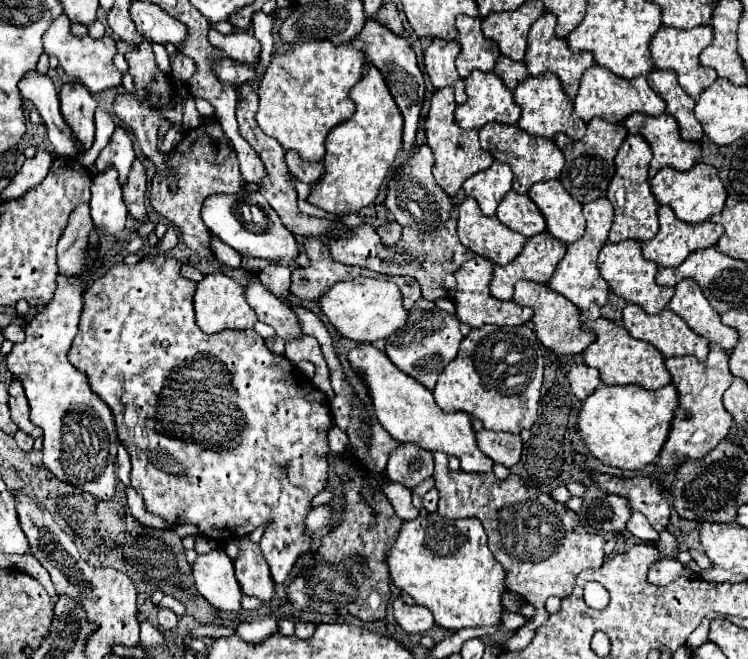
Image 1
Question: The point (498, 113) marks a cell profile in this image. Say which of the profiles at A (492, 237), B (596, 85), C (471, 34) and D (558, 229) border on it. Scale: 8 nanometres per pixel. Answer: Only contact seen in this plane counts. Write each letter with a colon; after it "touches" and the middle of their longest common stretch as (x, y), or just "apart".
A: apart
B: apart
C: touches (478, 70)
D: apart

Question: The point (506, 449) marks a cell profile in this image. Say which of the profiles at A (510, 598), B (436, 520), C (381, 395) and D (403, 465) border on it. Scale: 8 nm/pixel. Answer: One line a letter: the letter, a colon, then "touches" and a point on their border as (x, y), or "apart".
A: apart
B: apart
C: touches (482, 450)
D: apart

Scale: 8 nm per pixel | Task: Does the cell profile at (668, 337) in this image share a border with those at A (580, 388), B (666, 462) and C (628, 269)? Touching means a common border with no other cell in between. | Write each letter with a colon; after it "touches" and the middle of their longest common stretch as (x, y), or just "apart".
A: apart
B: touches (693, 355)
C: touches (644, 309)

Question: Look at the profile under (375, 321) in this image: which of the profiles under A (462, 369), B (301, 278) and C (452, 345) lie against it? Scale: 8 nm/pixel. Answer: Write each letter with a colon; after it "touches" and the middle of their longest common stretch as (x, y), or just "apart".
A: apart
B: touches (334, 284)
C: touches (401, 326)

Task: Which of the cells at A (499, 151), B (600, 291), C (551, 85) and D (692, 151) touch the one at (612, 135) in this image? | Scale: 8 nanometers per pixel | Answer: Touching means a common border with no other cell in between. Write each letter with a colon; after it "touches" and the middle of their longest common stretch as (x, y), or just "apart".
A: touches (562, 154)
B: touches (594, 199)
C: touches (573, 138)
D: touches (625, 128)

